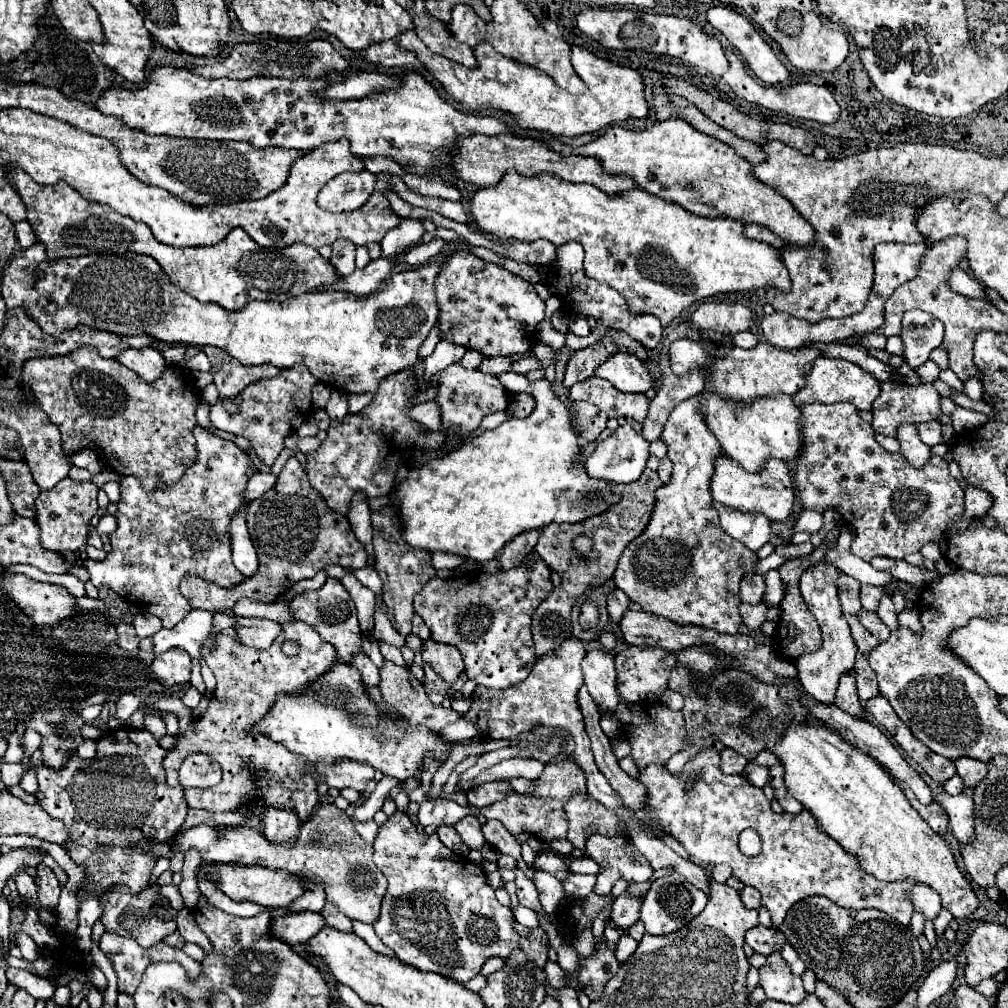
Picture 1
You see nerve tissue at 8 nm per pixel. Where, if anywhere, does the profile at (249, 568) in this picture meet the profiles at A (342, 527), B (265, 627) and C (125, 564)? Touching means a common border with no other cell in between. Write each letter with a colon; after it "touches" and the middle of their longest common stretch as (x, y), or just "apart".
A: touches (253, 545)
B: apart
C: touches (230, 544)

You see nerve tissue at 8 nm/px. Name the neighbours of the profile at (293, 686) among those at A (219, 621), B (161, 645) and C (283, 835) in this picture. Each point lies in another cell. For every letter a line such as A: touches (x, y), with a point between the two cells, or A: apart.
A: touches (220, 632)
B: touches (208, 666)
C: touches (286, 807)

